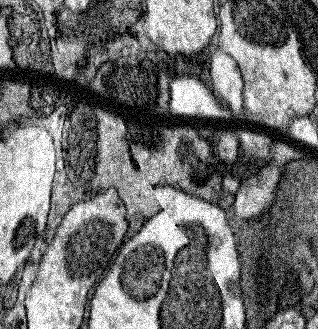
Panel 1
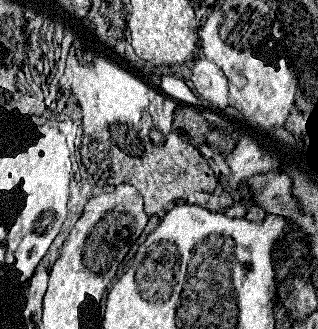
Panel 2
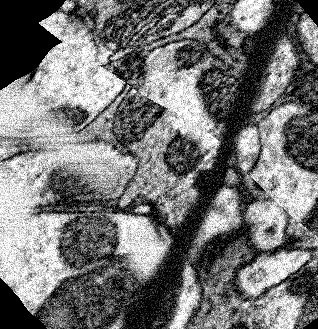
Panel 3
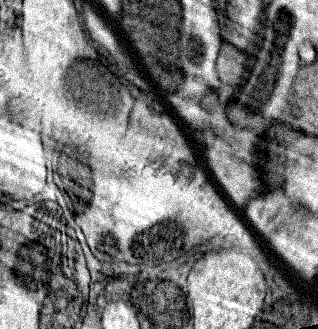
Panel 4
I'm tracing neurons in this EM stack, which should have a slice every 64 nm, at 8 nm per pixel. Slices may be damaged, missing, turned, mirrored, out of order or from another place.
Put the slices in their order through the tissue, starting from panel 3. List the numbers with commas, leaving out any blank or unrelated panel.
3, 4, 2, 1

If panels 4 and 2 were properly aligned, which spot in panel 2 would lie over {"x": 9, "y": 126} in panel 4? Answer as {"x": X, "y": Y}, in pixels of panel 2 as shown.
{"x": 40, "y": 205}

